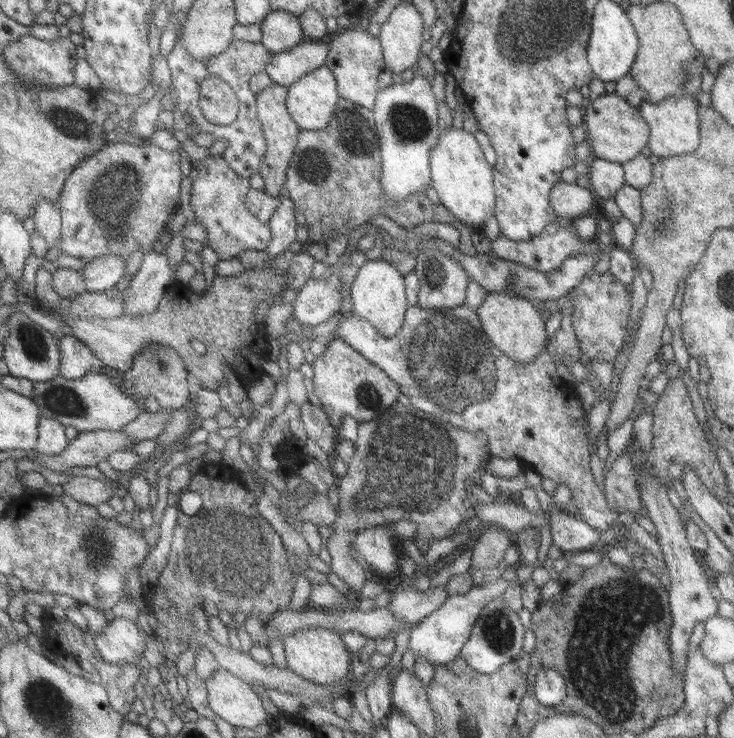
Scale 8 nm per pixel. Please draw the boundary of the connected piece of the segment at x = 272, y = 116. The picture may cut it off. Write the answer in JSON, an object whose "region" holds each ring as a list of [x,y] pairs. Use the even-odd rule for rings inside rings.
{"region":[[[277,84],[266,88],[257,96],[258,118],[264,130],[264,138],[268,143],[268,153],[264,157],[259,174],[264,180],[264,192],[271,197],[282,195],[283,185],[287,180],[288,166],[299,138],[299,128],[287,111],[287,96],[288,89]]]}

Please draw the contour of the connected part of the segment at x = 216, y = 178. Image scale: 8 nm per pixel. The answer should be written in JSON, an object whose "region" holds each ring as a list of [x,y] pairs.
{"region":[[[203,157],[192,160],[190,204],[196,220],[208,232],[208,246],[219,256],[220,261],[235,259],[247,251],[267,251],[273,238],[271,227],[257,218],[245,205],[245,198],[252,190],[249,180],[239,176],[217,157]]]}

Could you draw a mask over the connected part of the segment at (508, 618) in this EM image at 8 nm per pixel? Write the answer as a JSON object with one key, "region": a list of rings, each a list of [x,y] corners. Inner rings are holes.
{"region":[[[499,595],[483,606],[458,656],[469,666],[469,669],[479,675],[489,675],[496,672],[503,664],[516,659],[522,648],[523,637],[524,628],[518,616],[506,606]]]}

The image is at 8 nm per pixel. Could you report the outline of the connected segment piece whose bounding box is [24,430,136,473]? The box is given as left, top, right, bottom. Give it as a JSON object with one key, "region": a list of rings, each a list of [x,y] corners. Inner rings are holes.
{"region":[[[96,430],[91,432],[79,432],[70,441],[67,448],[56,454],[49,456],[33,452],[32,457],[24,458],[33,460],[57,473],[68,472],[73,466],[97,466],[101,460],[106,460],[117,450],[127,450],[133,448],[136,442],[129,439],[127,433],[114,430]]]}

